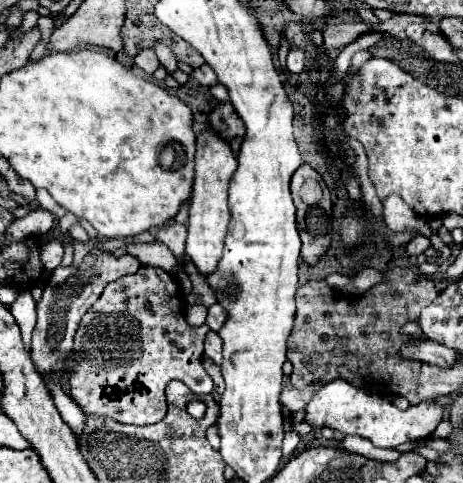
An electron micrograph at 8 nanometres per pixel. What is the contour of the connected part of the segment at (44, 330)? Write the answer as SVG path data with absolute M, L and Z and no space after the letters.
M102 253L100 257L92 257L86 255L84 261L74 267L56 267L52 277L48 279L48 283L44 285L42 291L42 299L36 303L36 313L38 313L38 321L32 333L32 361L34 365L44 371L44 369L52 369L56 381L60 381L62 373L58 371L62 367L62 363L66 359L70 359L72 355L72 343L74 343L74 333L78 329L78 323L82 319L82 315L88 311L88 307L100 297L102 289L128 275L128 273L136 273L140 269L140 261L128 253L114 257L110 253Z

